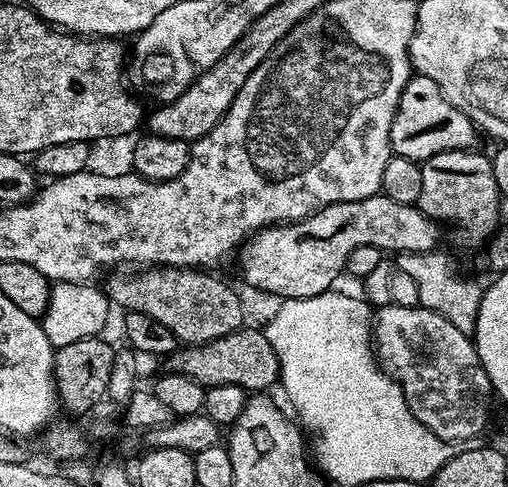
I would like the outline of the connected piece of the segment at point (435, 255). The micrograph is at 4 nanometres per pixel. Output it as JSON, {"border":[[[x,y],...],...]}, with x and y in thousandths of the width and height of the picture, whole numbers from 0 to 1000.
{"border":[[[854,511],[833,520],[793,522],[783,517],[776,530],[776,550],[793,561],[807,563],[817,575],[825,600],[825,626],[878,651],[880,659],[907,684],[929,690],[941,659],[943,626],[953,606],[949,583],[898,563],[900,548],[890,532],[868,513]]]}

